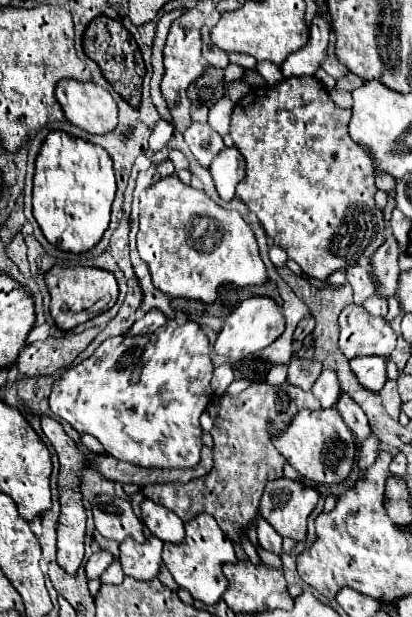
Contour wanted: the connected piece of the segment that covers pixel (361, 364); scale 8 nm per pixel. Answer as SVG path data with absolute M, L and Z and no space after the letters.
M355 357L349 361L349 367L365 389L379 393L387 381L385 363L383 357Z

